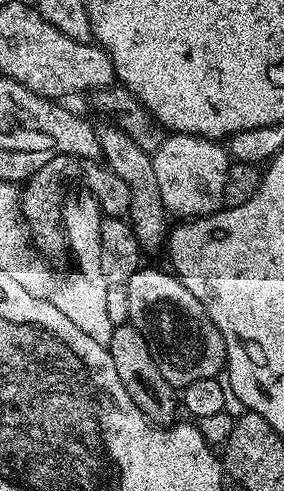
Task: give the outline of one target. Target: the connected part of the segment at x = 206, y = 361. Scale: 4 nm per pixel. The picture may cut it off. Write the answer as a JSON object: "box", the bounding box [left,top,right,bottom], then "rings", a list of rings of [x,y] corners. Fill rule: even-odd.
{"box":[125,265,227,388],"rings":[[[144,265],[133,272],[125,284],[129,300],[127,321],[145,336],[145,344],[149,344],[153,360],[157,360],[161,376],[165,376],[171,386],[182,388],[193,384],[193,380],[217,378],[227,364],[225,340],[221,332],[217,332],[217,324],[209,320],[209,312],[205,312],[201,300],[197,300],[174,273],[164,270]]]}

